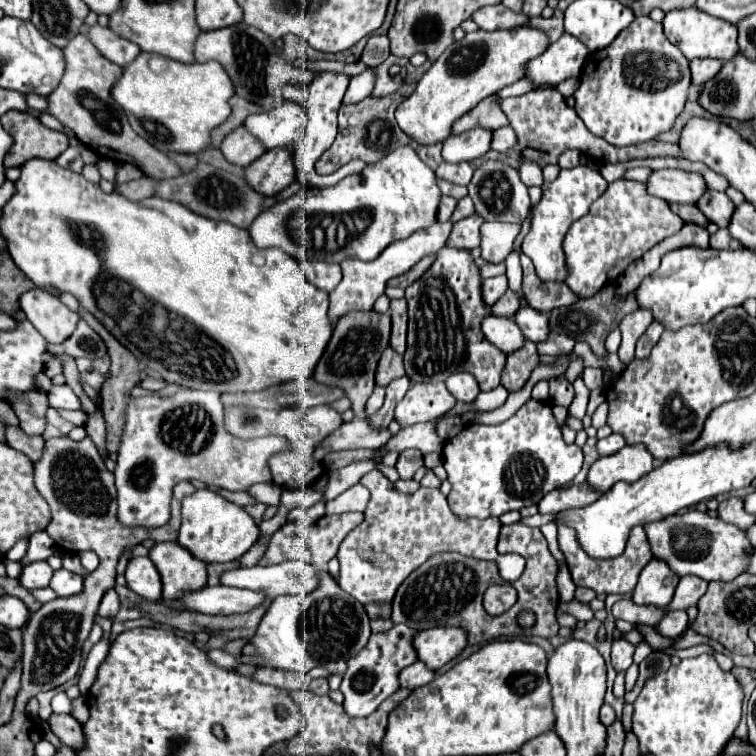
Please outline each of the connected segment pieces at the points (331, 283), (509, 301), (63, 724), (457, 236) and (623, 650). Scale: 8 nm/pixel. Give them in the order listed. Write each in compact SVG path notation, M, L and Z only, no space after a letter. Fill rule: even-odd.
M304 262L304 272L310 284L314 284L320 290L330 292L340 280L342 280L342 268L340 264L328 264L328 262Z
M508 290L508 294L504 294L504 298L500 298L500 302L496 302L492 306L492 314L504 316L504 318L514 318L518 308L520 308L520 302L516 302L516 294L512 294L512 290Z
M52 714L50 726L52 726L52 732L60 738L62 744L70 746L76 752L80 752L84 748L82 724L74 716L68 716L68 714Z
M472 214L472 216L456 222L446 244L462 246L462 248L468 248L468 250L480 246L480 226L482 224L484 224L484 218L478 216L478 214Z
M614 640L612 642L612 666L616 672L628 670L632 664L632 654L634 654L634 646L628 640Z

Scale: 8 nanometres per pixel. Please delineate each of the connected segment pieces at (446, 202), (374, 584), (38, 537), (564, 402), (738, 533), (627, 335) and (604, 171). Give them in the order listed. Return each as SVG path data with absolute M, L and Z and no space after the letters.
M442 196L442 202L440 202L440 210L438 210L438 220L448 220L452 216L456 208L456 198L450 198L450 196Z
M378 470L364 474L360 484L364 484L372 494L368 508L364 510L366 518L356 530L352 530L352 534L348 534L338 550L340 588L344 588L358 602L392 602L398 586L420 564L438 552L458 552L480 560L498 558L496 542L502 526L498 518L460 520L452 514L440 490L421 487L414 496L400 494Z
M40 530L30 536L30 546L28 546L28 552L22 560L22 566L42 560L42 558L50 558L52 554L54 554L54 540L44 530Z
M552 378L550 380L550 402L558 406L570 406L574 400L574 388L566 378Z
M696 510L650 522L648 526L644 526L644 532L654 558L666 562L678 576L692 574L706 582L730 582L736 576L744 574L748 570L750 554L754 548L746 538L746 530Z
M636 310L632 314L628 314L622 322L620 322L620 332L622 332L622 344L618 350L618 356L622 358L624 364L634 360L634 348L638 338L646 332L646 328L652 324L654 316L650 310Z
M628 160L628 162L620 162L620 164L604 164L604 166L600 168L600 174L602 174L608 182L614 182L614 180L622 178L628 168L644 166L644 162L646 162L646 160Z

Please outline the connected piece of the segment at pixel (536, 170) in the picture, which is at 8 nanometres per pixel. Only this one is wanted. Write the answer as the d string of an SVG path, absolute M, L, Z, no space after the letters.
M522 160L518 166L522 182L526 186L542 186L542 168L532 160Z

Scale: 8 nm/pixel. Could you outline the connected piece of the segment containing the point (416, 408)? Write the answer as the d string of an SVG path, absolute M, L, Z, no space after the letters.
M444 382L438 384L414 384L406 396L396 406L396 420L400 426L410 426L416 422L430 422L446 412L450 412L456 404L456 398L448 392Z

